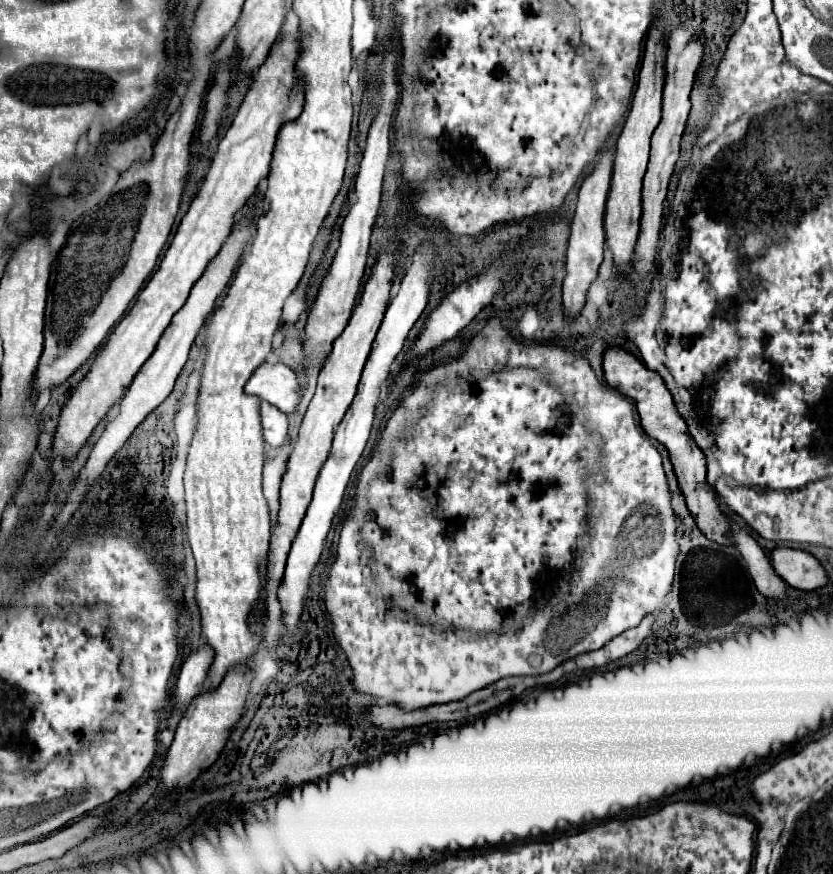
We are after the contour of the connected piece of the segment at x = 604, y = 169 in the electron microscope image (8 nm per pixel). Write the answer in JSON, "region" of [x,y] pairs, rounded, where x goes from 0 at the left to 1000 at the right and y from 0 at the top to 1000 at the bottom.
{"region":[[[729,173],[721,177],[714,196],[700,207],[695,216],[695,230],[693,230],[690,248],[685,253],[685,271],[681,285],[681,317],[676,322],[676,349],[683,360],[693,360],[700,354],[705,331],[714,322],[717,308],[724,299],[724,276],[726,276],[724,244],[726,244],[726,230],[733,209],[733,196],[736,196],[736,177]]]}

